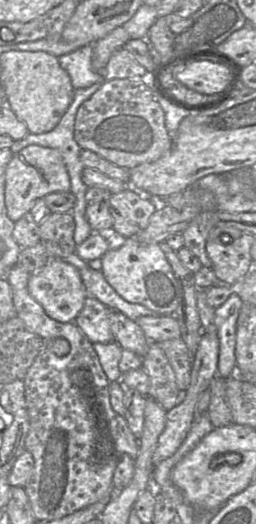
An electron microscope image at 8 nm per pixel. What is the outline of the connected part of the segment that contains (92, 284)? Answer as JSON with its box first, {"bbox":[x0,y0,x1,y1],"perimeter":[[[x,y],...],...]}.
{"bbox":[62,252,156,321],"perimeter":[[[76,252],[62,260],[73,265],[79,271],[88,296],[99,300],[112,311],[119,311],[133,321],[136,321],[141,316],[156,315],[141,304],[129,303],[124,300],[106,281],[102,271],[91,268]]]}

